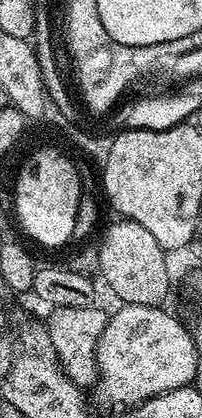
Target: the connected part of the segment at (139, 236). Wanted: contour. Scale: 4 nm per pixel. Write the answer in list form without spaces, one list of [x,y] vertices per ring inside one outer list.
[[[118,218],[115,221],[115,224],[107,226],[106,233],[98,244],[98,272],[101,279],[106,280],[109,286],[116,290],[123,304],[139,304],[153,308],[165,305],[166,295],[170,292],[170,268],[166,265],[167,249],[162,248],[160,242],[152,238],[152,233],[144,230],[144,226],[140,226],[140,222],[125,218]]]

